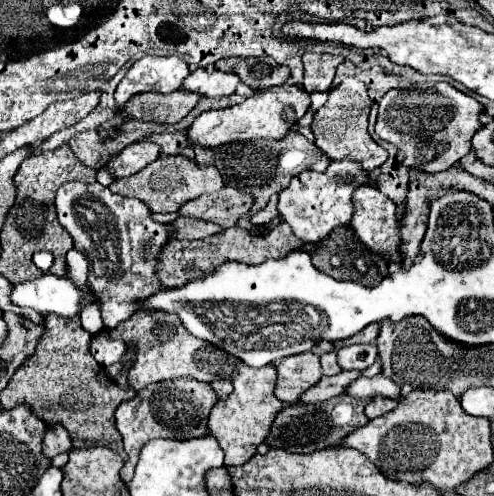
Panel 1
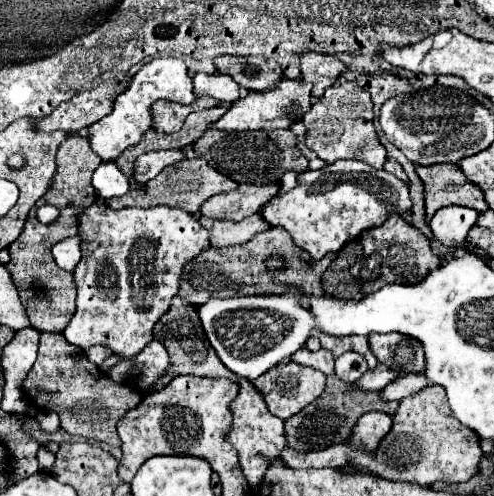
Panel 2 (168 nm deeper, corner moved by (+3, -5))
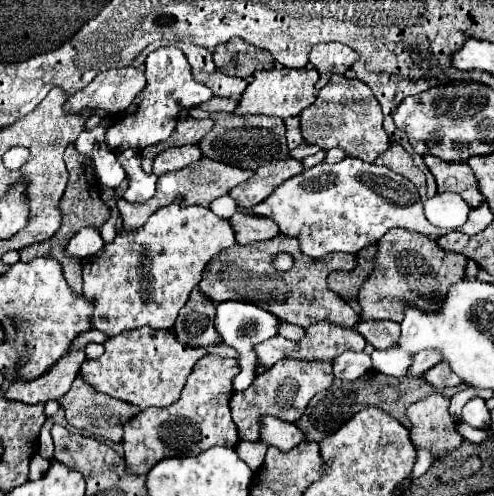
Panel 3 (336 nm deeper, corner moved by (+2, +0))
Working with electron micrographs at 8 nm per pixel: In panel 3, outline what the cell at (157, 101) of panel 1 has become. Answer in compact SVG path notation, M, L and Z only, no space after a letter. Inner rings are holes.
M212 97L212 99L208 99L204 105L198 105L200 109L204 109L204 111L226 111L226 113L232 113L234 109L236 109L236 105L238 105L238 101L236 99L228 99L228 97Z

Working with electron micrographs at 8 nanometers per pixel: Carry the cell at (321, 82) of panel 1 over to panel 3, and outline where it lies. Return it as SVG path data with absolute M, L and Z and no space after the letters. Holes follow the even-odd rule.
M320 43L310 51L310 65L320 73L316 89L322 89L332 75L342 75L358 59L358 53L344 43Z

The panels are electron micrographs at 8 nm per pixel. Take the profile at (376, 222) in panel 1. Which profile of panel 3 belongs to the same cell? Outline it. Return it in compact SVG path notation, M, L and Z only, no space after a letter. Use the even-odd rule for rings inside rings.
M390 229L376 243L378 251L374 257L374 269L362 283L358 293L358 305L362 307L360 323L372 319L392 319L402 321L402 305L394 303L414 303L420 309L436 309L446 297L452 283L464 277L466 257L460 253L440 249L436 239L424 237L422 233L412 233L408 229Z

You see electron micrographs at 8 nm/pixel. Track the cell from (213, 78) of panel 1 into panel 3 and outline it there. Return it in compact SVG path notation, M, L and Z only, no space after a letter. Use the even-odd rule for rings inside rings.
M198 71L194 77L196 77L196 81L200 81L200 83L204 83L204 85L208 85L208 87L214 91L214 95L230 97L230 99L238 99L238 97L244 93L246 85L248 85L248 81L246 81L246 79L228 77L228 75L220 73L220 71L216 71L216 73Z

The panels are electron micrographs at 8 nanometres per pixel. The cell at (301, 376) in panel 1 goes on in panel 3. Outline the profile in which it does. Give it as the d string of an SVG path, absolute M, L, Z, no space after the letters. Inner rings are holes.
M282 359L266 373L256 375L254 383L240 393L234 393L230 399L232 419L238 425L238 437L242 441L256 441L252 439L252 417L258 419L262 415L274 415L282 421L296 421L302 417L308 401L318 393L324 391L332 383L332 363L330 361L296 361L296 359Z

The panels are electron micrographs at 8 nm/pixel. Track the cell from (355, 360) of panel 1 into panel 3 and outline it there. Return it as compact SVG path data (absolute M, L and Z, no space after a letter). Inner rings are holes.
M344 351L332 363L334 363L334 377L344 381L354 381L372 369L370 355L356 353L356 351Z

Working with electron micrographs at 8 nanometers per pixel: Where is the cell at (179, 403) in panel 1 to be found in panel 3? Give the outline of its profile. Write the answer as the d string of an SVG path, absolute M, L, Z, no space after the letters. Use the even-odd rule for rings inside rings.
M218 355L202 357L186 379L182 395L176 403L168 407L144 409L124 425L124 461L132 475L144 475L160 459L168 457L190 457L204 453L214 445L236 447L238 429L230 417L230 397L234 393L232 381L240 371L234 359L224 359Z

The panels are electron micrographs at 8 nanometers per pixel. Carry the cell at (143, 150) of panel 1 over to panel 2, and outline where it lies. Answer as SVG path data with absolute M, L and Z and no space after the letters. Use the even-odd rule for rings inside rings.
M161 150L161 152L147 152L141 154L135 162L135 180L139 182L149 182L151 178L155 178L155 174L159 174L165 166L169 164L177 164L185 158L185 154L181 150Z

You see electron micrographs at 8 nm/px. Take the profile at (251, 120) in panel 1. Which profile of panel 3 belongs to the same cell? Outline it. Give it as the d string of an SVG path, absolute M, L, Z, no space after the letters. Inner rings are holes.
M272 69L272 71L258 71L254 73L254 81L246 87L238 107L236 115L274 115L280 119L296 117L306 107L310 107L316 101L314 83L318 81L316 69Z

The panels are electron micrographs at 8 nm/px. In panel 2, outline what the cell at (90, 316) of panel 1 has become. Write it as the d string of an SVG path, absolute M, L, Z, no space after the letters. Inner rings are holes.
M75 234L75 236L69 236L65 240L61 240L55 248L53 248L53 256L55 256L55 262L63 268L63 270L69 270L73 272L75 266L79 264L81 260L81 234Z

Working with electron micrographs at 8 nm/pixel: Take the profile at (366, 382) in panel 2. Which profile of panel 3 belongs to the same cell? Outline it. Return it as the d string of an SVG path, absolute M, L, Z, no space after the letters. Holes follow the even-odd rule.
M420 351L412 355L412 363L408 367L408 377L420 377L424 371L440 363L440 353L438 351Z

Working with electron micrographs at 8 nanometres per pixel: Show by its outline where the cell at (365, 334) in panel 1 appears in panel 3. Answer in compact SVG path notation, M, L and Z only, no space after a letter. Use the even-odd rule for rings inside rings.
M326 321L314 323L306 329L306 337L298 341L300 351L288 355L292 359L306 359L306 361L332 361L340 353L352 349L352 351L364 351L364 337L354 329L338 327Z

